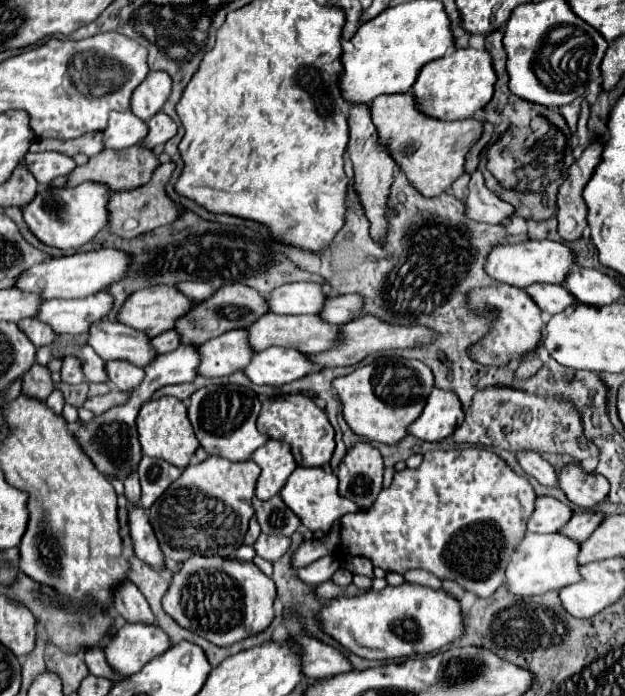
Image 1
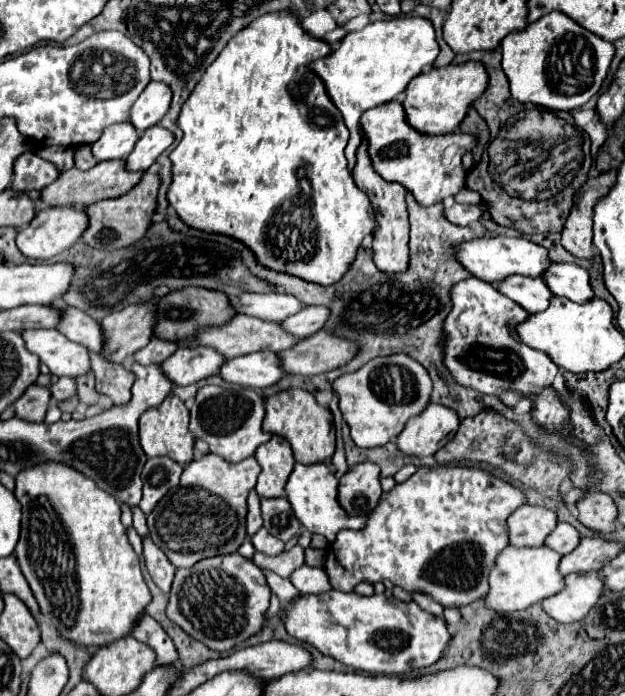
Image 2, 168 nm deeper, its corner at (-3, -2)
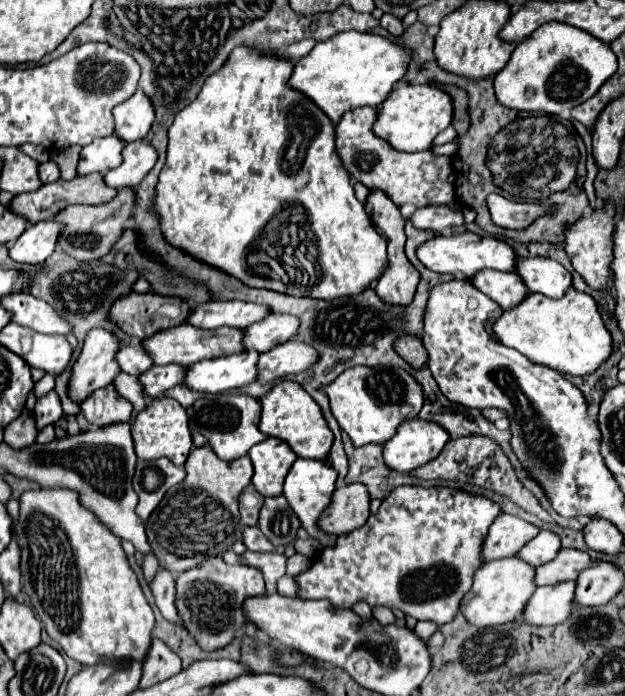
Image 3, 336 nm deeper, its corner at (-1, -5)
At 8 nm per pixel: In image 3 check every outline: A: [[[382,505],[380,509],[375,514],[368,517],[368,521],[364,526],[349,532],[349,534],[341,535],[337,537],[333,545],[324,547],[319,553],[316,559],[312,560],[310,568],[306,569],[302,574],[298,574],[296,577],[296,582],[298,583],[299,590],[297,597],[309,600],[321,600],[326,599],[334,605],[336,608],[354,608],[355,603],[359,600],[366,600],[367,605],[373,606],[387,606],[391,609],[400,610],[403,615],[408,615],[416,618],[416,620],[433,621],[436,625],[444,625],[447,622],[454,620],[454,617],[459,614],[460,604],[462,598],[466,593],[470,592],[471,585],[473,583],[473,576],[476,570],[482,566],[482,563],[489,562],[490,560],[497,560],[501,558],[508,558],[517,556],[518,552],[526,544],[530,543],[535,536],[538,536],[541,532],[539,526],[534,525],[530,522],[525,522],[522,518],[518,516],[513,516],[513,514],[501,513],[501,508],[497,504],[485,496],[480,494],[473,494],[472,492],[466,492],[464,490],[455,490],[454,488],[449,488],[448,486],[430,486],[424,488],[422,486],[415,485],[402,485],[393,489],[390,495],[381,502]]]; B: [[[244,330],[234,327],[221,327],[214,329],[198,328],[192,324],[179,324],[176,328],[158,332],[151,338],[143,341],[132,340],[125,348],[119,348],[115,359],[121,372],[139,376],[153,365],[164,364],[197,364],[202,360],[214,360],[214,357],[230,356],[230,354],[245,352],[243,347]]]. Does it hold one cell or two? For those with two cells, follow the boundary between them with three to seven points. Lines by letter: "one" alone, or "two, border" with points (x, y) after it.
A: two, border (501, 513), (489, 525), (485, 538), (482, 541), (481, 557), (483, 562)
B: two, border (142, 341), (142, 346), (149, 354), (153, 364)

